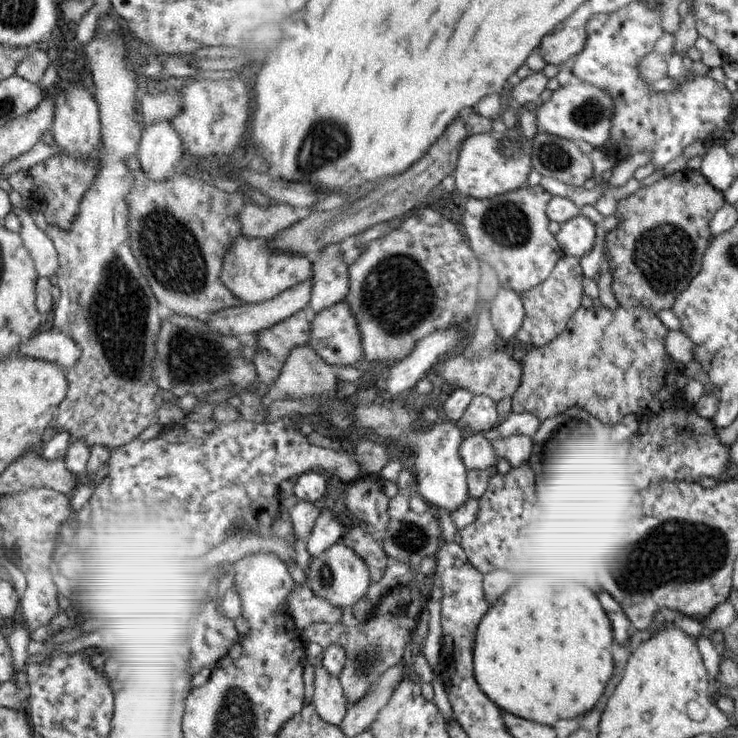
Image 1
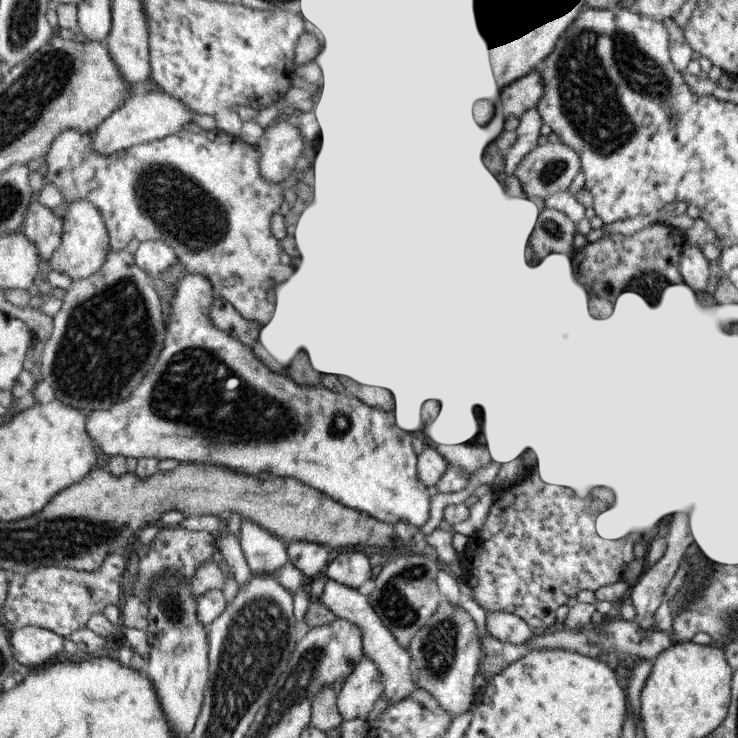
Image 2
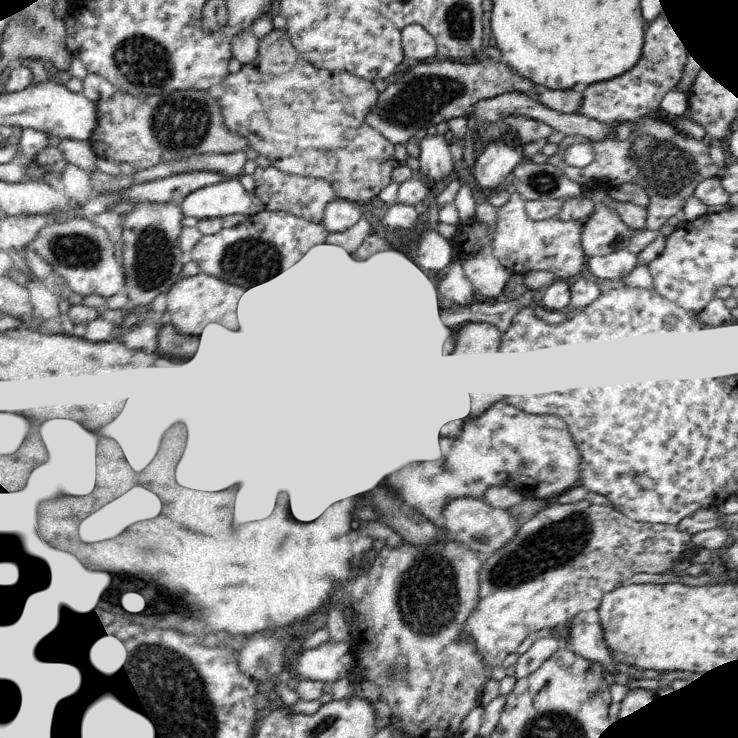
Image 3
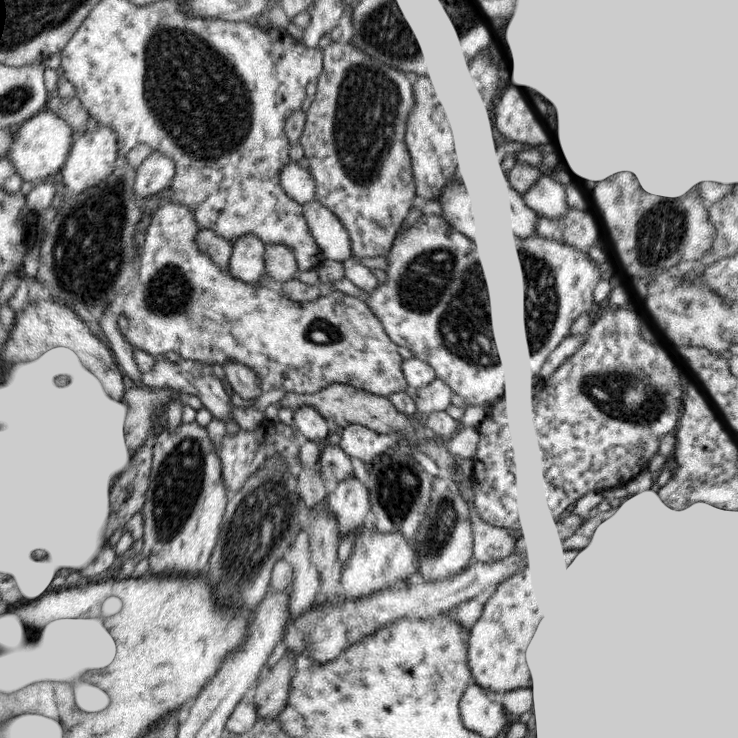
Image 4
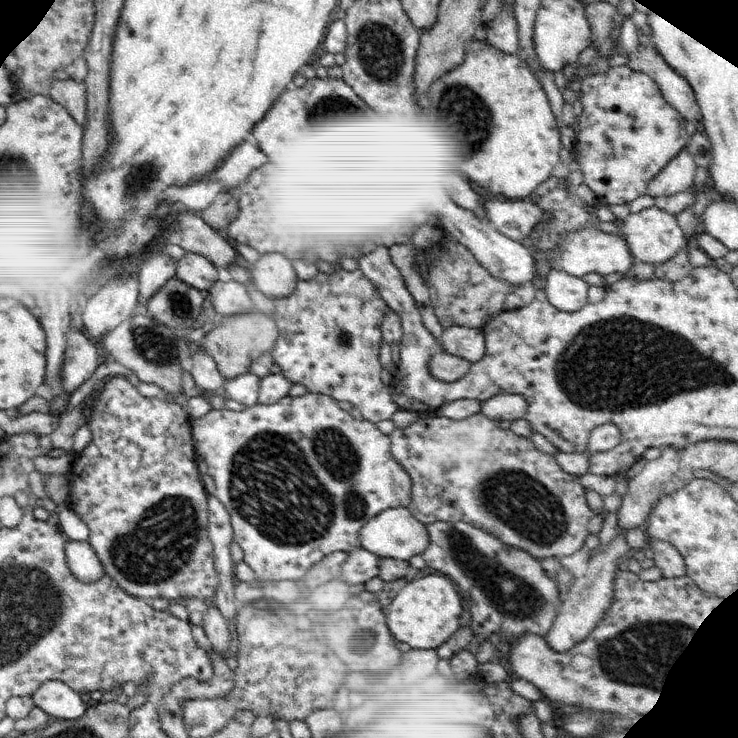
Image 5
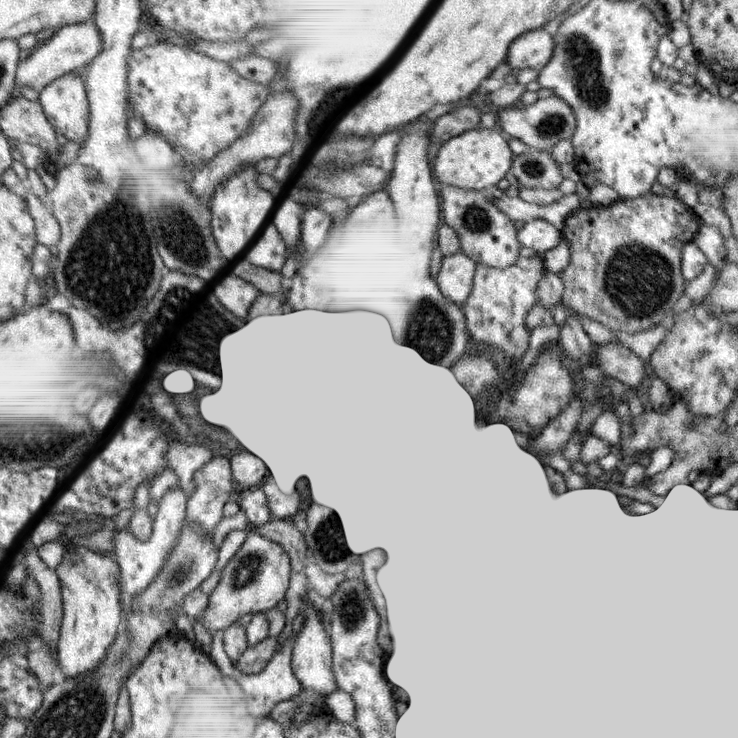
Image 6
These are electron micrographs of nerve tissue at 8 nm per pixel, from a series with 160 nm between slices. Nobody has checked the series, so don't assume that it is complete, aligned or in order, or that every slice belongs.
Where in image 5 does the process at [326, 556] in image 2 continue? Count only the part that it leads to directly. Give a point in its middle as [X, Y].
[272, 275]

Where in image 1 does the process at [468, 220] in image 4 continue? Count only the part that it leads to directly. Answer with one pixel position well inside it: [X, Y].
[507, 311]

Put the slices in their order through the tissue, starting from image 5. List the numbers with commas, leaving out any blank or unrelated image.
5, 4, 2, 6, 1, 3

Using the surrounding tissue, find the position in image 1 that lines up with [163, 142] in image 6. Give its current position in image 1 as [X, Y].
[167, 166]

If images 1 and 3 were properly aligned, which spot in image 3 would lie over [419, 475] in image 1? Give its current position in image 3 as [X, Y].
[488, 217]

